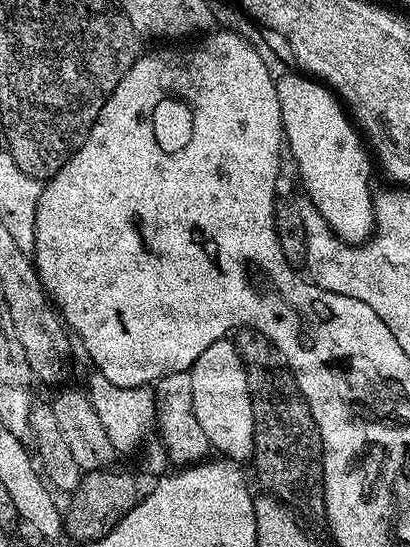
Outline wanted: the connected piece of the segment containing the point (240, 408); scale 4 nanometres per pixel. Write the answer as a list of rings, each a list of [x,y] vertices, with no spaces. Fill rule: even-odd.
[[[224,338],[213,342],[191,368],[193,410],[208,439],[210,447],[220,457],[236,462],[250,461],[255,450],[253,406],[247,389],[245,366],[235,348],[235,341]]]

